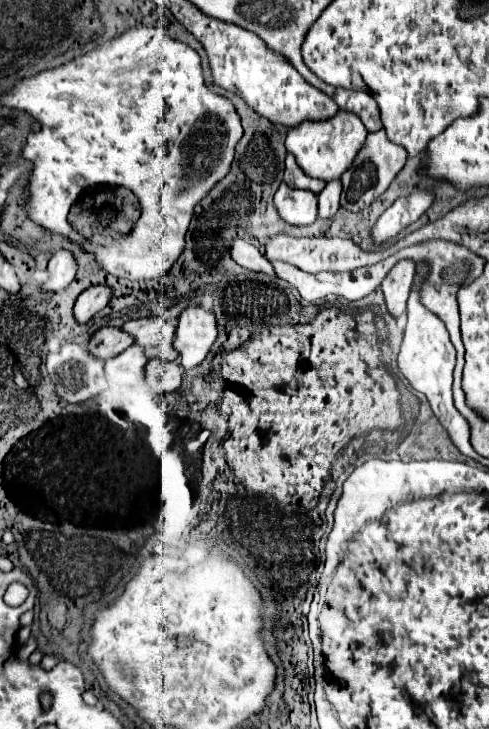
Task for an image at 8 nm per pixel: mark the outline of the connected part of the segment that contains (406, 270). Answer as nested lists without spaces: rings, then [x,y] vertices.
[[[402,260],[388,272],[388,276],[382,282],[382,292],[386,298],[388,312],[394,318],[400,318],[406,312],[406,300],[410,294],[412,280],[414,280],[414,262]]]

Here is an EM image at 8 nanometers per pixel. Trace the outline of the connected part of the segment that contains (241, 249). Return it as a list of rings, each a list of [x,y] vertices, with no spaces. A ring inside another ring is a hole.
[[[234,240],[234,244],[232,244],[232,258],[234,258],[240,266],[244,266],[244,268],[248,268],[248,270],[276,276],[274,266],[270,264],[270,260],[268,260],[264,254],[260,254],[260,250],[258,250],[256,246],[252,246],[252,244],[244,242],[244,240]]]

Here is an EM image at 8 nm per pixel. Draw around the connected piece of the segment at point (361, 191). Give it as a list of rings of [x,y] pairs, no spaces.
[[[384,130],[368,134],[366,144],[358,152],[358,158],[354,160],[352,168],[348,172],[344,172],[342,178],[340,178],[340,182],[342,182],[340,206],[350,210],[350,212],[360,212],[362,208],[370,206],[390,186],[390,182],[396,178],[396,174],[402,170],[402,166],[406,164],[406,158],[408,158],[406,148],[390,142],[386,138]]]

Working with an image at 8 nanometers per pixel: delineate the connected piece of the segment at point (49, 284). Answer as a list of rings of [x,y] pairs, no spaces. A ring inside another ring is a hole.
[[[58,250],[58,252],[54,252],[54,256],[48,262],[50,278],[40,288],[44,292],[60,292],[74,280],[76,270],[78,270],[78,266],[76,266],[74,256],[66,250]]]

